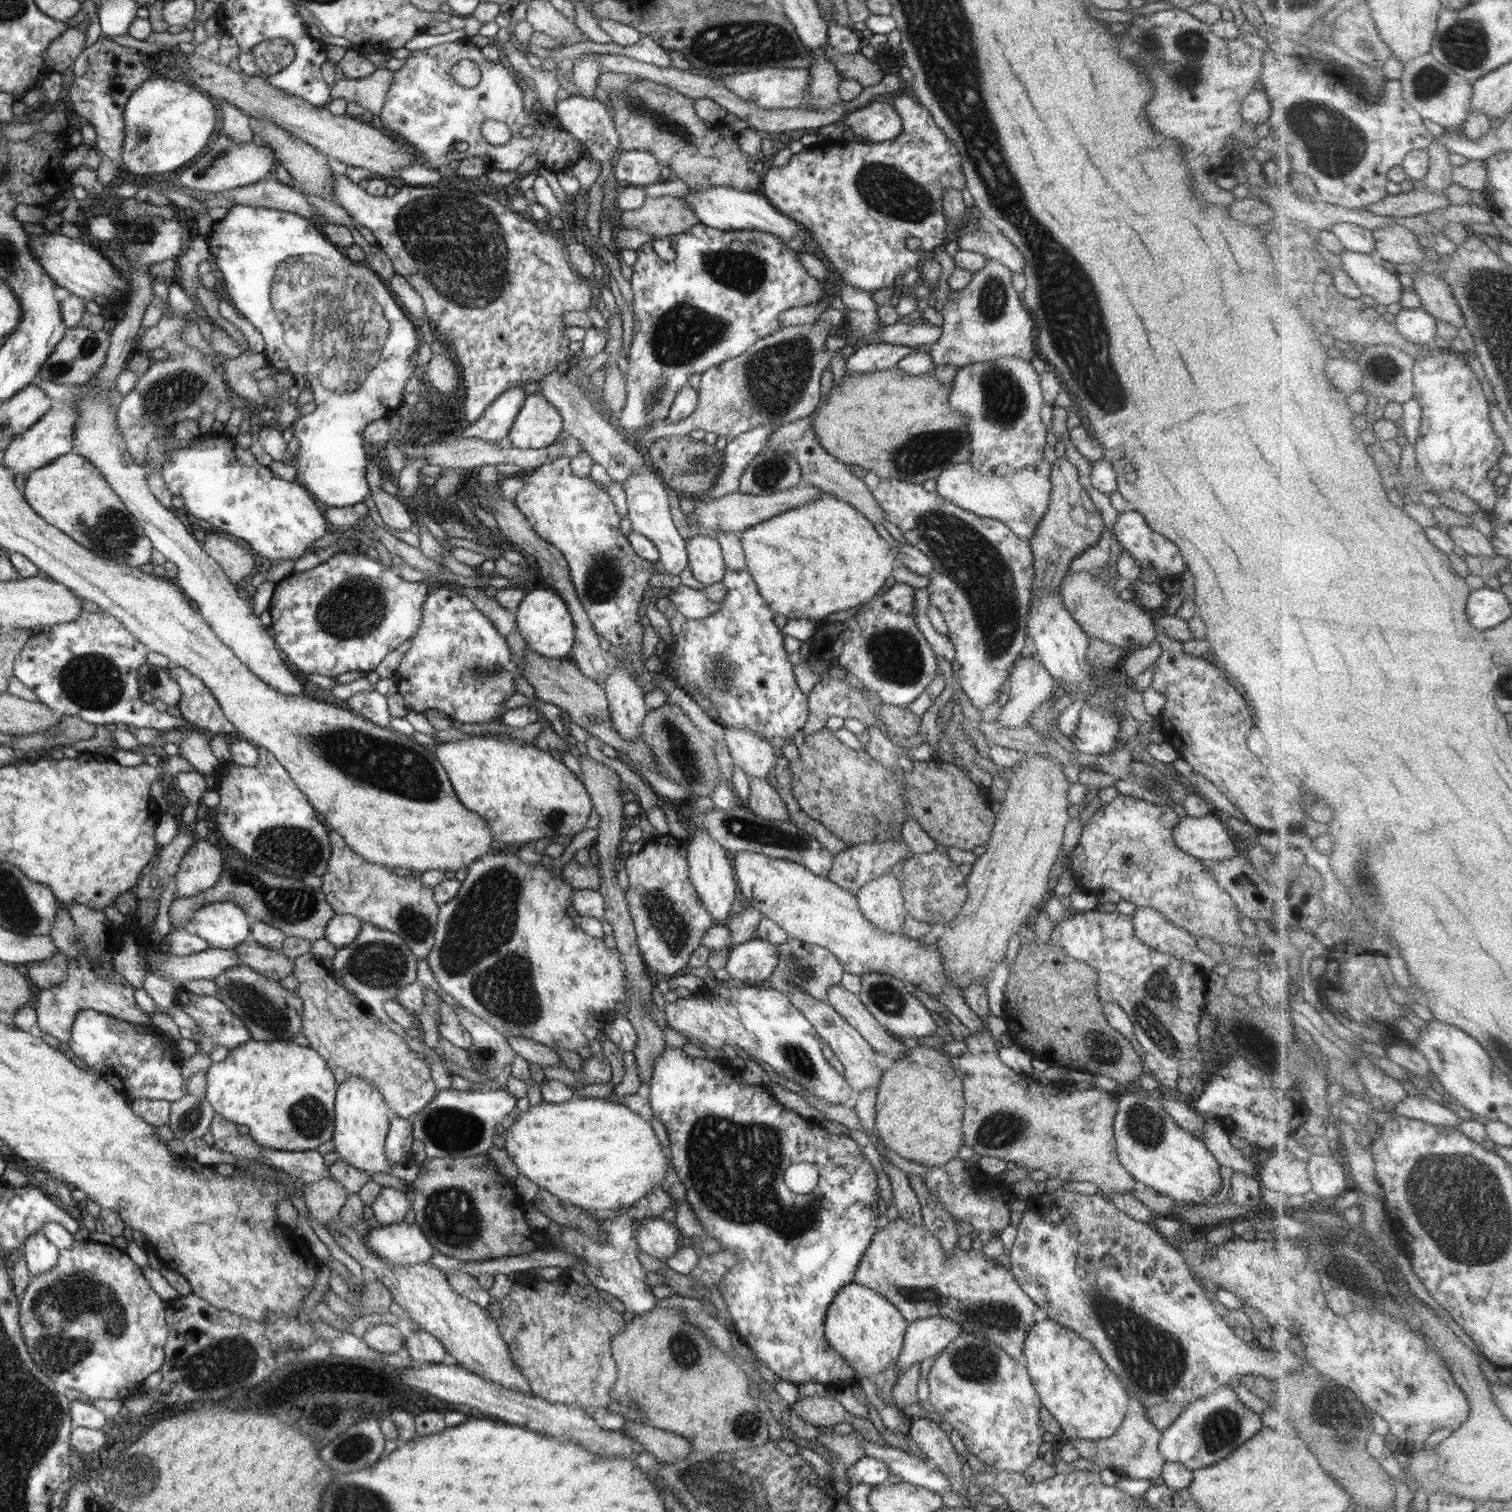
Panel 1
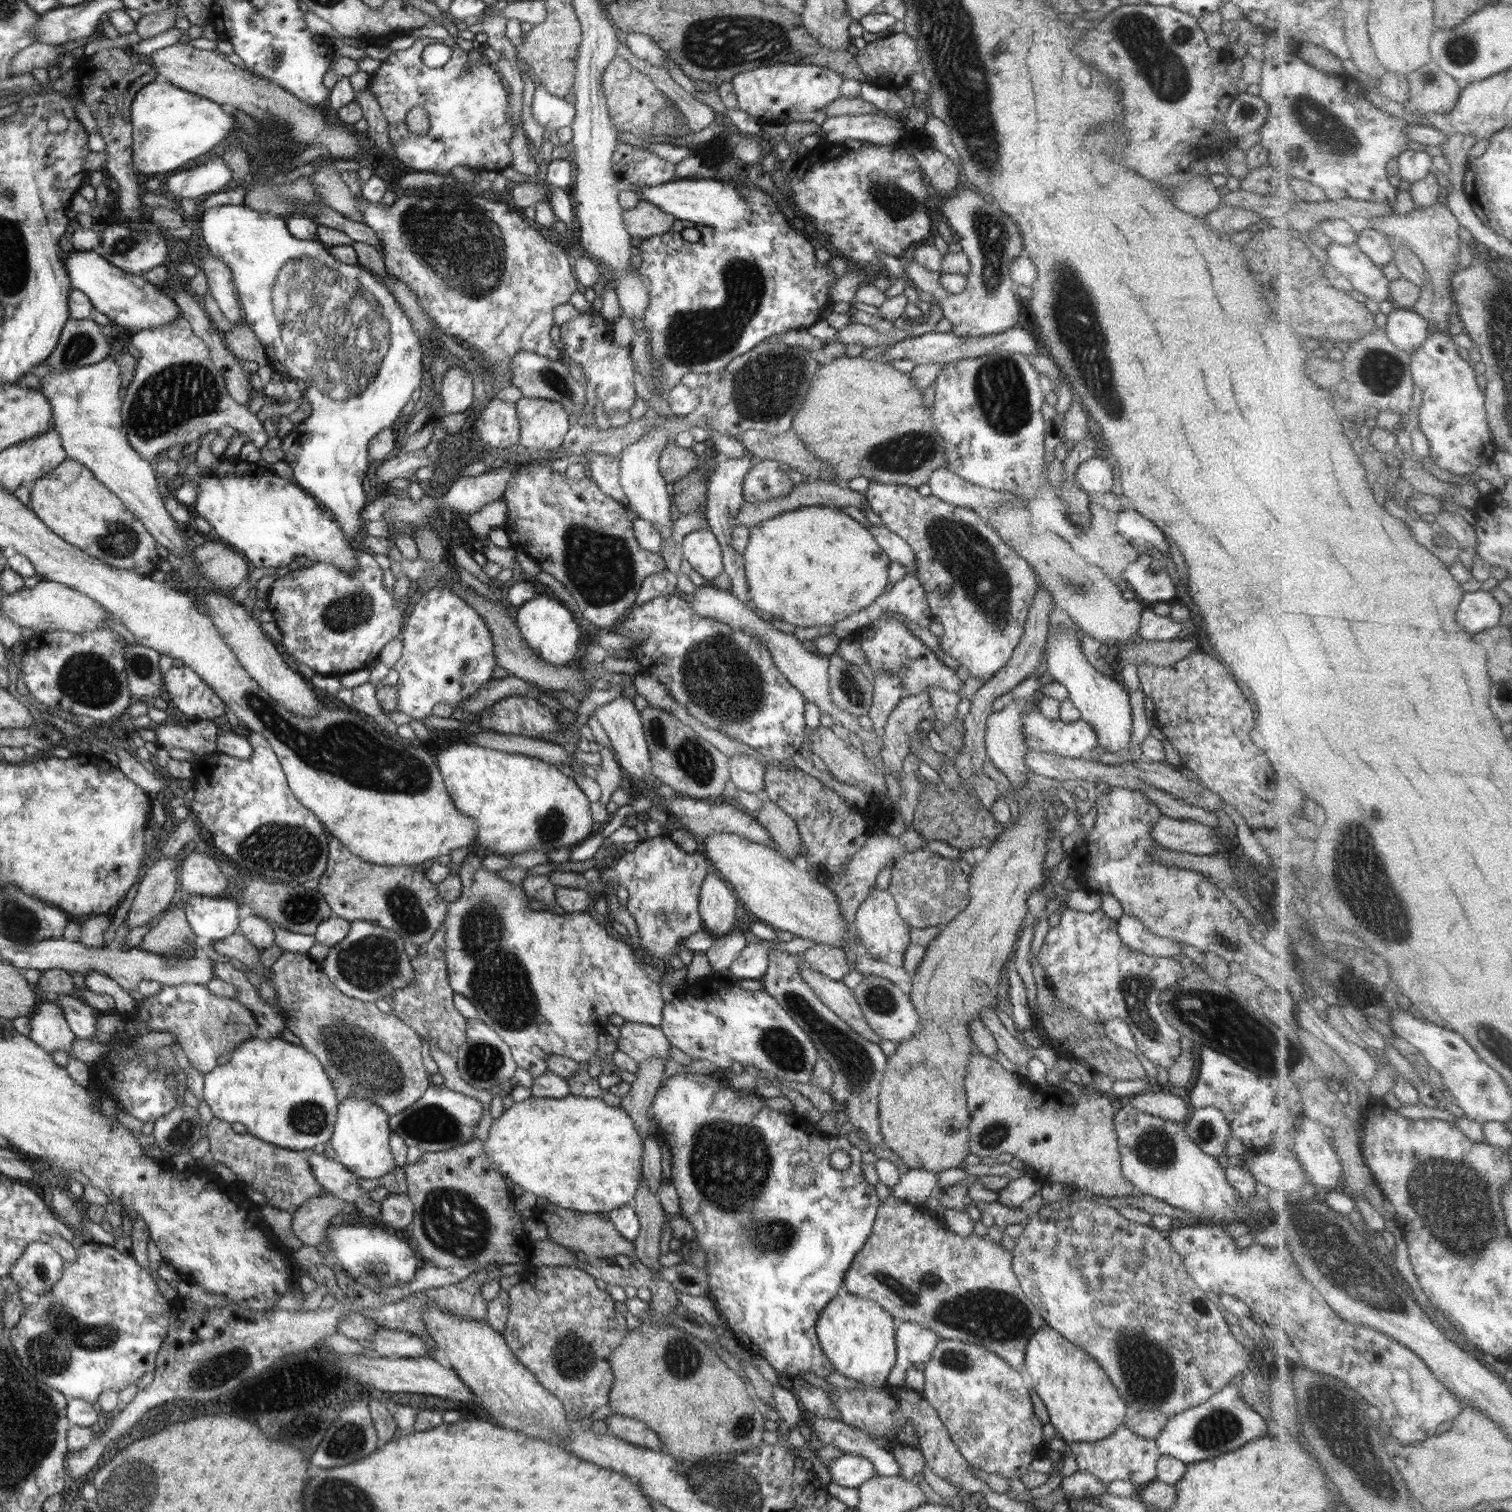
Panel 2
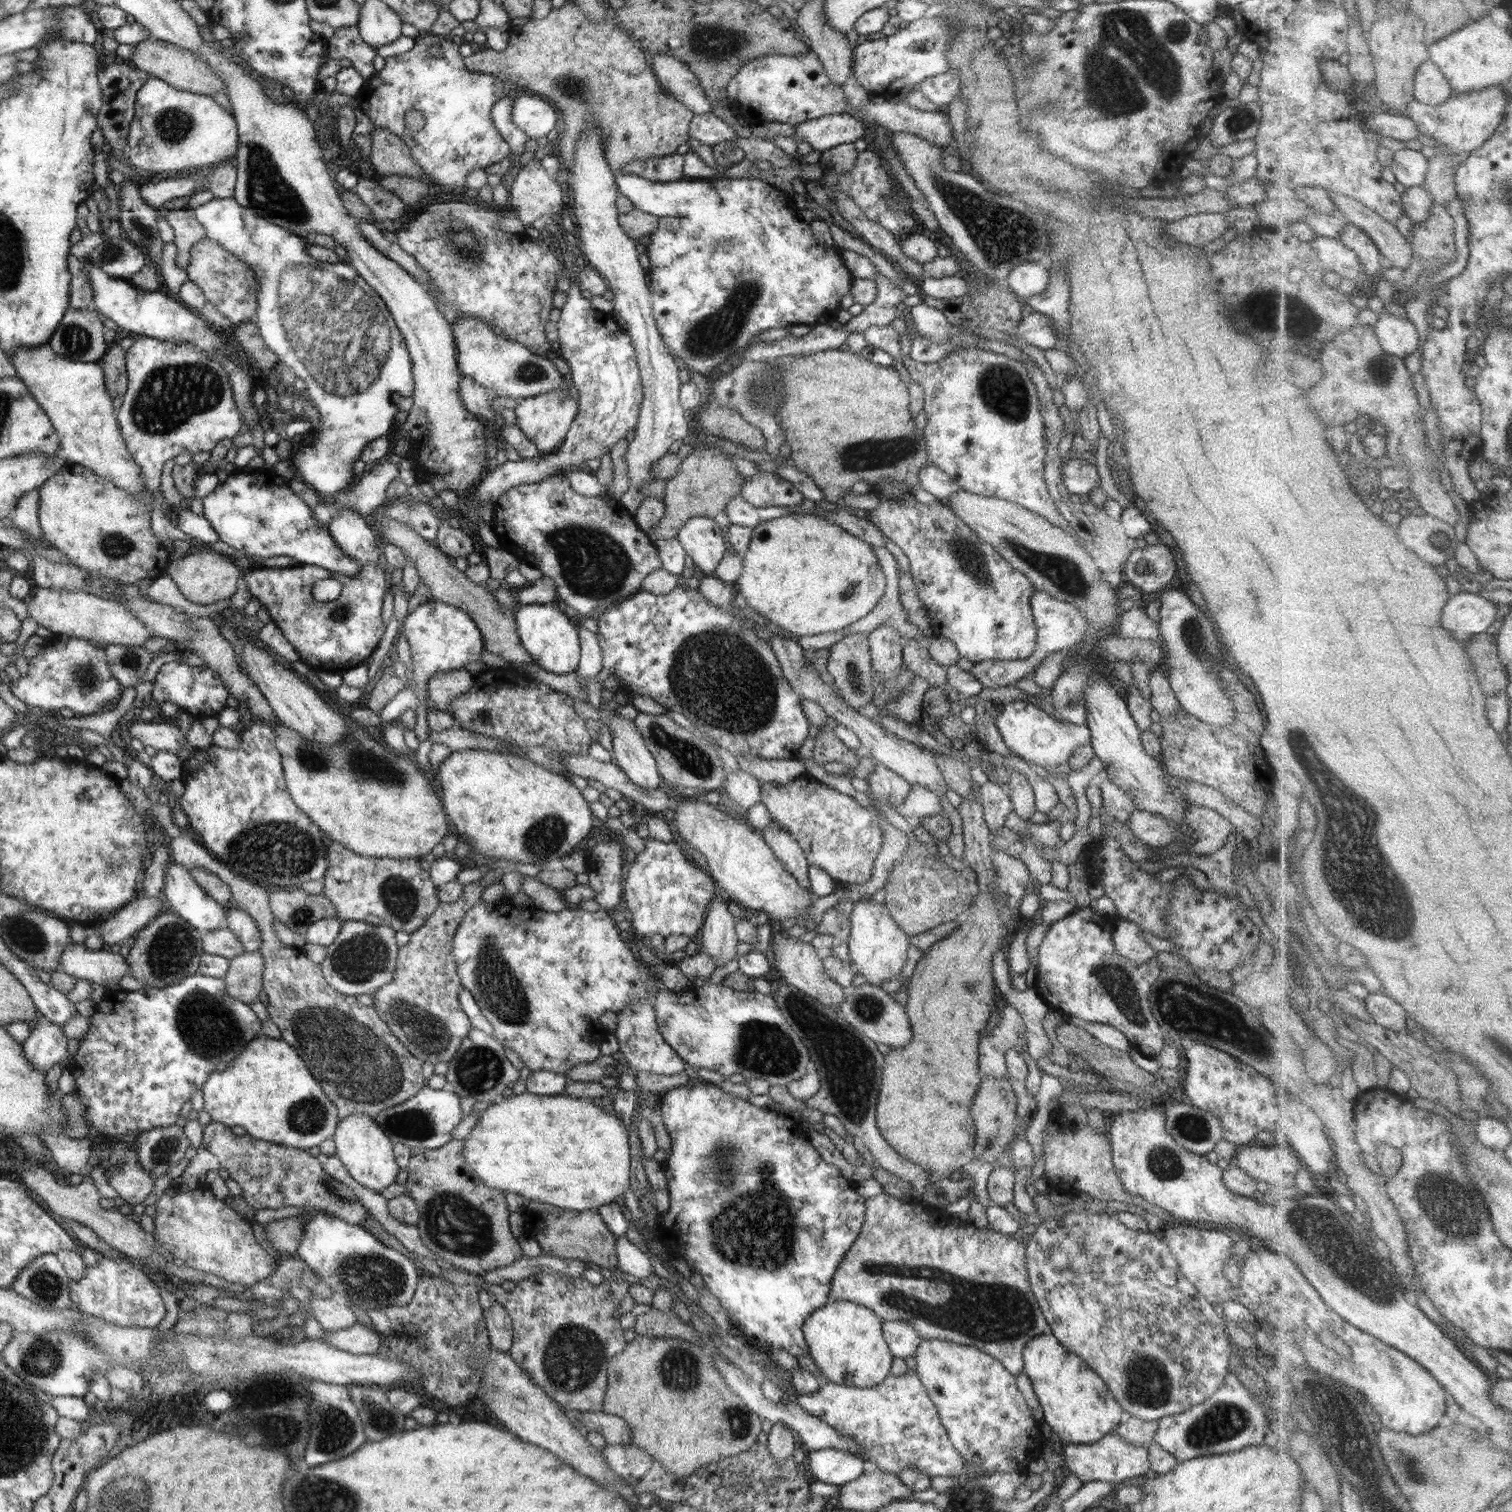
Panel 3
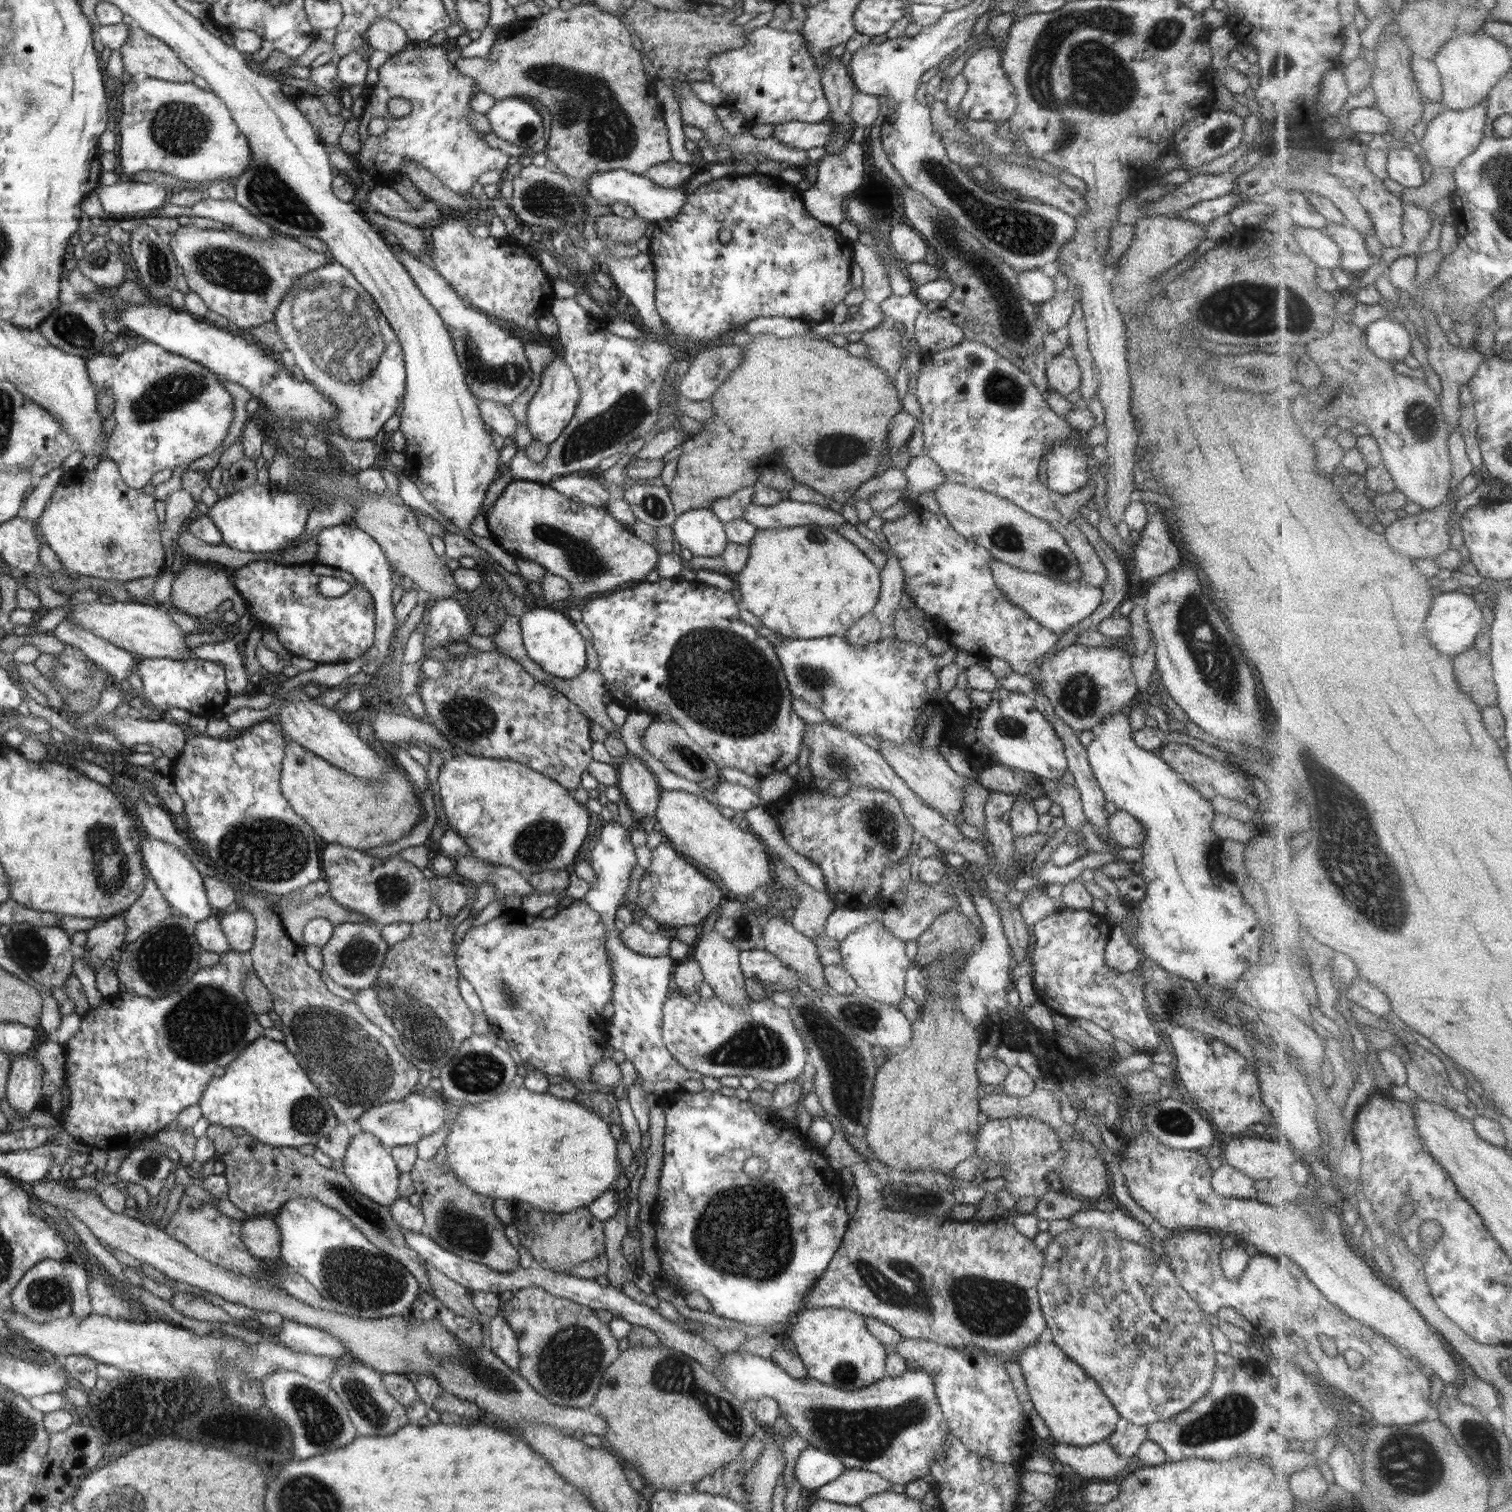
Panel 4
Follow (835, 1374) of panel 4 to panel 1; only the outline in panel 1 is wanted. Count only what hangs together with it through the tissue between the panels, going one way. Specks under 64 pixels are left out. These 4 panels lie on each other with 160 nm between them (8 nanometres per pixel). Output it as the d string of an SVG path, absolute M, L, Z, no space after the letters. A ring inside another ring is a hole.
M854 1280L838 1291L824 1321L826 1340L850 1364L858 1380L872 1378L889 1366L895 1366L908 1324L896 1306Z

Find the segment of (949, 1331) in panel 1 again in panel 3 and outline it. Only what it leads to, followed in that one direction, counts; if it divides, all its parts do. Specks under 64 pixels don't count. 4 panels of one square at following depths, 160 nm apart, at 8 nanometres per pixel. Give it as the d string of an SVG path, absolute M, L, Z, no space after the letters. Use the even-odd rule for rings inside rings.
M882 1321L882 1334L890 1352L898 1358L912 1356L922 1337L911 1324L902 1321Z

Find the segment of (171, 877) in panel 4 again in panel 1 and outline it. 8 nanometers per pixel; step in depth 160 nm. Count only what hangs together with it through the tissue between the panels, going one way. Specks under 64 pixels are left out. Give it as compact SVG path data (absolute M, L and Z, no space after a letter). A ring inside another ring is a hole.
M237 903L201 906L191 915L191 920L191 929L208 943L209 949L234 949L252 939L253 920Z

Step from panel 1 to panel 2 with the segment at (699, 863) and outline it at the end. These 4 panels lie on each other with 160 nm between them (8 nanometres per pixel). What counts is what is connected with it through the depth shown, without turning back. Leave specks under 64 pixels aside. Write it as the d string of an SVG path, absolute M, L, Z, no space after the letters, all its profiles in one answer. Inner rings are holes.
M710 868L699 894L699 914L704 930L712 937L724 937L736 929L736 898L734 889Z

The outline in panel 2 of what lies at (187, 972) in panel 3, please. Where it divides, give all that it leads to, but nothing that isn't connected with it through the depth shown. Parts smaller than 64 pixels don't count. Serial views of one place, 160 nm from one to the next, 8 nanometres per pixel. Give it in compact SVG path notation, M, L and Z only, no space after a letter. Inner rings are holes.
M175 902L154 923L138 948L166 959L192 959L197 945L184 908Z

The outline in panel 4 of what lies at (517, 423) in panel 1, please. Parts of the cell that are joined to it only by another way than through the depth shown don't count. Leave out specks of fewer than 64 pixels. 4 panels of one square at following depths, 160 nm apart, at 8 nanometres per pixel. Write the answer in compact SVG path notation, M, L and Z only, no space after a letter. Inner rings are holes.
M553 350L554 360L546 364L541 372L541 383L538 391L534 394L528 404L528 430L534 435L537 442L550 445L556 442L569 425L576 412L580 400L581 388L576 380L575 374L568 366L565 356L558 350Z

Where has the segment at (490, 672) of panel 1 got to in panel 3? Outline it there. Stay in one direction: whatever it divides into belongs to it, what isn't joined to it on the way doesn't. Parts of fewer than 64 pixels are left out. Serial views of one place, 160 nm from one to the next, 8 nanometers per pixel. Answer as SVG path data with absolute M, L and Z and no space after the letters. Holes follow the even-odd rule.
M435 599L418 606L414 612L406 615L403 634L410 645L414 675L410 683L404 681L405 687L381 710L379 717L382 726L400 720L401 714L408 709L416 710L418 705L423 704L430 709L427 698L430 676L437 672L464 669L465 664L480 661L480 654L485 649L480 629L466 611Z

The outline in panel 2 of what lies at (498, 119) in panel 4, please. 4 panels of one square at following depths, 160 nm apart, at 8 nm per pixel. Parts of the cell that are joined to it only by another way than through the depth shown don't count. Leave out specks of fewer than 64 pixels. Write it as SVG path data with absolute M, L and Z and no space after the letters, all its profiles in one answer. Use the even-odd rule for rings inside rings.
M537 81L535 83L536 92L534 92L532 106L530 106L534 120L544 128L551 128L553 132L562 126L570 126L575 115L575 105L552 96L545 90L543 84Z

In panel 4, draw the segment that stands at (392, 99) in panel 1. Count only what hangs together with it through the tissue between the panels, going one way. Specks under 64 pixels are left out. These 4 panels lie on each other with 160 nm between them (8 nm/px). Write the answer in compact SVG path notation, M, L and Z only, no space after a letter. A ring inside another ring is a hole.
M426 43L411 44L404 51L391 55L377 71L379 80L371 88L366 99L366 108L360 116L361 123L358 127L360 150L348 154L359 164L359 170L374 180L374 184L389 184L391 180L402 175L401 168L406 158L417 162L420 166L427 168L442 184L451 188L454 192L468 196L468 190L477 182L480 174L490 170L502 172L508 166L510 156L500 149L490 147L484 139L482 132L476 131L468 123L468 112L474 111L470 107L470 100L474 94L482 92L477 84L457 69L456 65L450 63L447 52L442 45L430 45ZM392 98L403 98L412 103L412 111L409 115L394 118L388 112L388 102ZM373 118L384 118L388 123L386 131L375 136L368 131L368 123Z

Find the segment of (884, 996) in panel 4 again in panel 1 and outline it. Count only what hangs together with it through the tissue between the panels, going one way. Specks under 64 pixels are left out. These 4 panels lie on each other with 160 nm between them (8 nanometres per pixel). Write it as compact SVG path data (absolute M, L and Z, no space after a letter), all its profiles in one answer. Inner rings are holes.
M889 871L880 878L867 882L855 894L866 918L882 933L900 933L907 914L901 893L901 884Z

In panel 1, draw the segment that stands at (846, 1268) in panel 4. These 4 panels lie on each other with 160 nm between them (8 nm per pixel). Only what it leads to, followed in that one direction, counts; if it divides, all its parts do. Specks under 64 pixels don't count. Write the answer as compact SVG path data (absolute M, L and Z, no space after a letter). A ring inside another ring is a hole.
M902 1217L876 1231L858 1263L854 1281L881 1294L897 1307L908 1323L934 1316L948 1318L961 1326L962 1334L979 1334L1017 1361L1023 1360L1028 1331L1040 1320L1036 1314L1037 1304L1020 1288L1012 1271L999 1261L986 1258L977 1244L968 1250L958 1244L947 1255L941 1242L923 1224L913 1225Z

